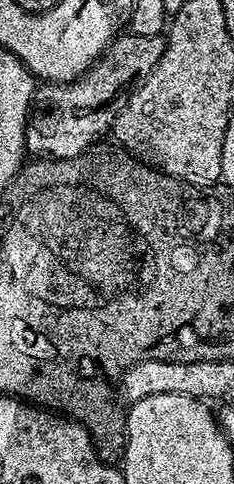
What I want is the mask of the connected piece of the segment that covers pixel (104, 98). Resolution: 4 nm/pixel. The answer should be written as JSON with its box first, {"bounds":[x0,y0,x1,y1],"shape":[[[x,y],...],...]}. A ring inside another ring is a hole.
{"bounds":[24,32,166,160],"shape":[[[121,32],[108,43],[103,54],[81,78],[75,78],[73,82],[41,85],[33,97],[28,126],[24,130],[27,153],[40,160],[77,158],[97,145],[103,139],[100,137],[111,131],[114,111],[122,99],[141,86],[150,72],[154,72],[158,60],[162,60],[162,52],[166,52],[164,34],[138,36]]]}

